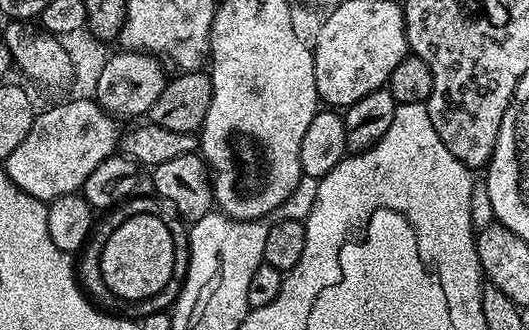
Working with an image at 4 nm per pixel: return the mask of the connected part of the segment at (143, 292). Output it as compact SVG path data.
M146 213L127 219L123 227L115 227L115 235L107 239L101 256L103 283L107 283L114 298L122 301L142 301L166 292L176 265L177 244L173 242L167 223Z

